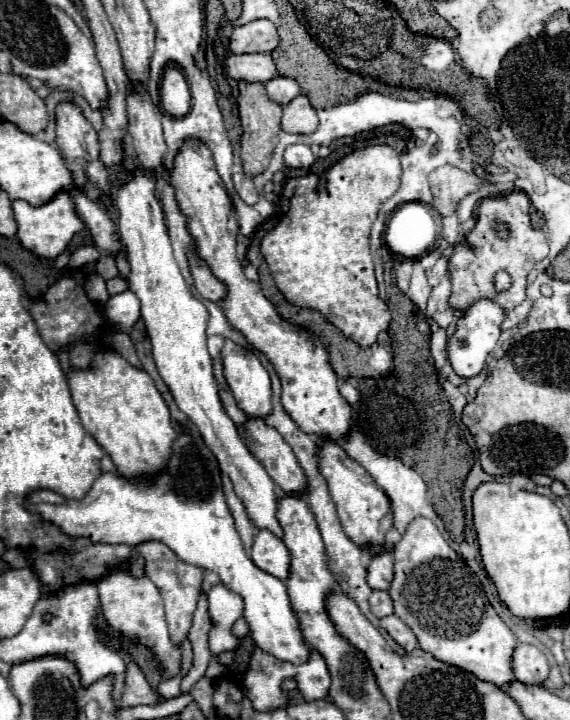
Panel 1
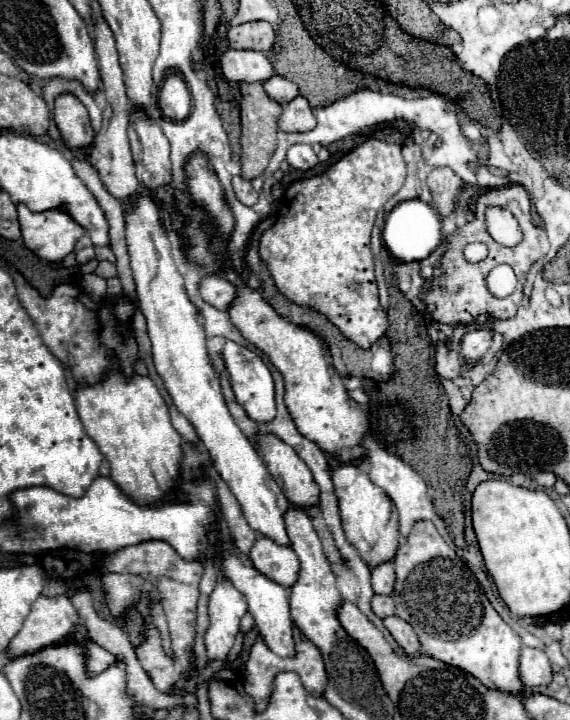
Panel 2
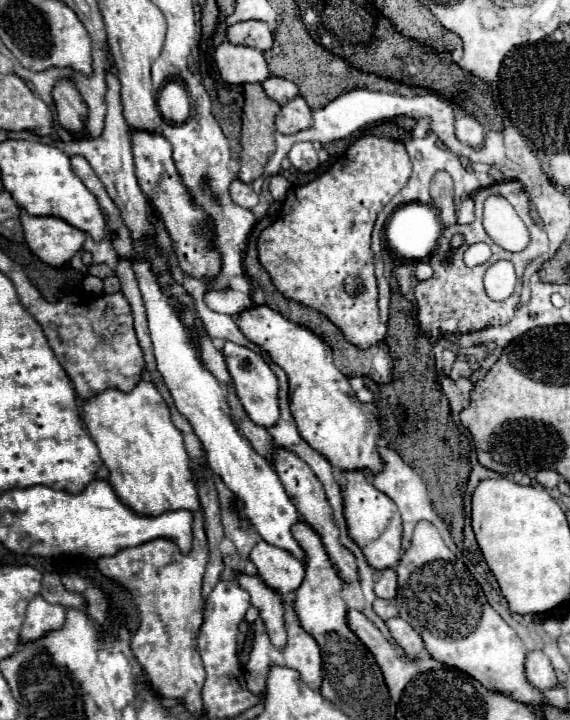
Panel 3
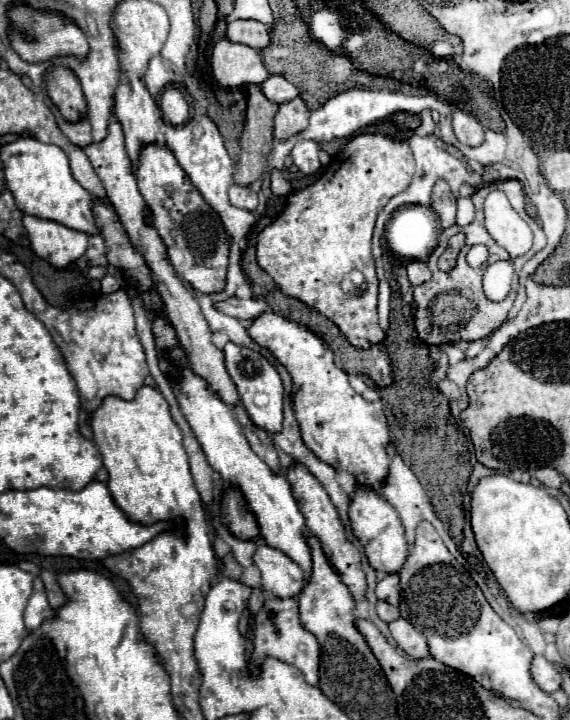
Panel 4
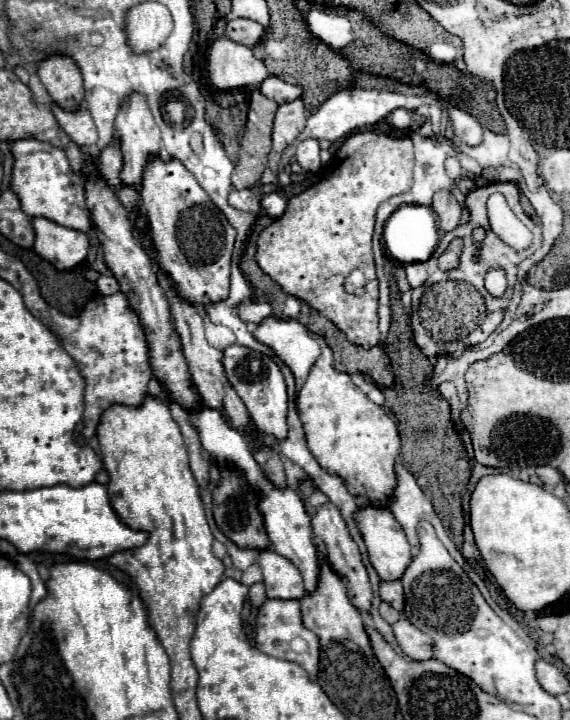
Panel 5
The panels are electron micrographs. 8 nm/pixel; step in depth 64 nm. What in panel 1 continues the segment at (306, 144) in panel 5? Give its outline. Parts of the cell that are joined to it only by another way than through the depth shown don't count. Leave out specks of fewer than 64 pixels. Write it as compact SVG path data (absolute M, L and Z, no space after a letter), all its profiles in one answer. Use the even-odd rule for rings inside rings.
M292 144L284 152L284 162L292 168L310 168L316 162L316 158L306 144Z

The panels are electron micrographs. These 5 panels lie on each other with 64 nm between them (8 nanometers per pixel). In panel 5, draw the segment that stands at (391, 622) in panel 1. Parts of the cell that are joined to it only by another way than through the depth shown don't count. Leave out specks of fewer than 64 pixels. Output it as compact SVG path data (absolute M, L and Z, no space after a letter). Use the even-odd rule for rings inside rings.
M406 618L392 624L392 630L394 630L394 636L398 640L398 646L412 660L430 660L434 656L432 638L426 632L420 632Z

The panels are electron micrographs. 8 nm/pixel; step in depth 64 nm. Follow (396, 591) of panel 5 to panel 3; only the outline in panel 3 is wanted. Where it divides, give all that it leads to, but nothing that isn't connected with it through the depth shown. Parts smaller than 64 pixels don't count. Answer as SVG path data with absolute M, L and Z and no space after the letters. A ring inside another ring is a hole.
M392 568L382 570L382 574L378 576L376 586L374 586L376 596L378 596L378 598L386 598L386 600L394 600L394 598L396 598L396 588L398 588L396 572L394 572Z

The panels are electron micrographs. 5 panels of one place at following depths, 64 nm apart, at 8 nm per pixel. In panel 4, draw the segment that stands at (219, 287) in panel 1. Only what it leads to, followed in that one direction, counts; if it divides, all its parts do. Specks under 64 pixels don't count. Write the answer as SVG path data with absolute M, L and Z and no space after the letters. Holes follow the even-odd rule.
M230 298L226 302L220 302L216 304L218 310L226 312L228 316L234 316L238 320L244 320L244 322L250 322L250 320L256 320L258 316L262 316L264 312L270 310L270 306L264 302L264 300L256 300L256 298Z

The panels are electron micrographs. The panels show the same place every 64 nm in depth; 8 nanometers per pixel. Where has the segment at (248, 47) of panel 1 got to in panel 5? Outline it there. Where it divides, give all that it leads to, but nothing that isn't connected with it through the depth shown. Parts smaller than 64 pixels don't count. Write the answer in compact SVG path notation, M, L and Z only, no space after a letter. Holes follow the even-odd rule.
M236 18L236 20L230 20L228 22L228 28L226 28L226 36L238 44L244 44L244 46L254 46L260 42L264 34L264 28L254 22L254 20L246 20L246 18Z

